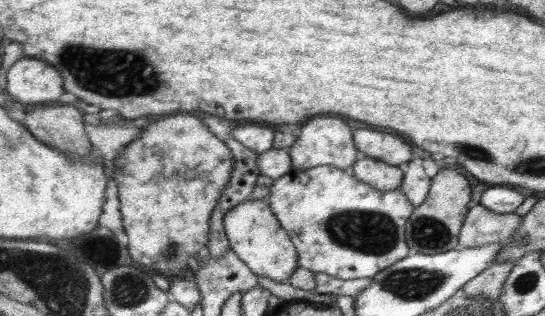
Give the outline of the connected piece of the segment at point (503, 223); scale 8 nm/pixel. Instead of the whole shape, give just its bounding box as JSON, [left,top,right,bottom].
[459,203,521,247]

